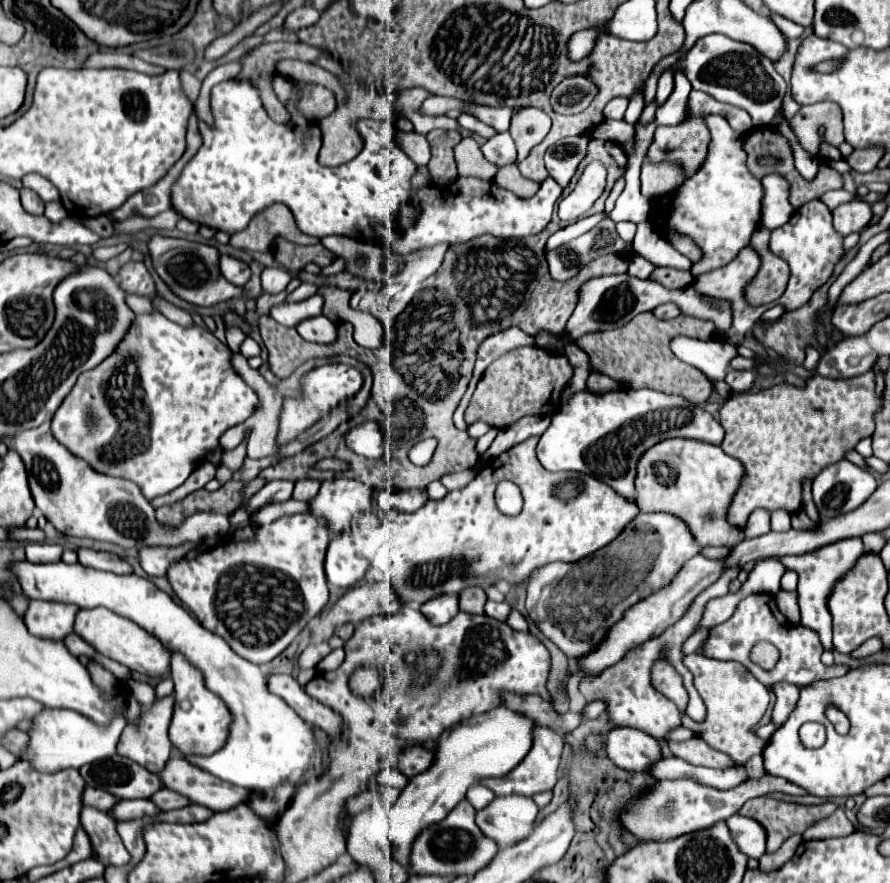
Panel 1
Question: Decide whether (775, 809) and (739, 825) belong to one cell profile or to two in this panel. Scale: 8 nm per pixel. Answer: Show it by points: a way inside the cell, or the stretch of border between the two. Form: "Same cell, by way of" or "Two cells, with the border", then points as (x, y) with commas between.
Two cells, with the border (737, 814), (741, 814), (741, 816), (746, 816), (747, 818), (753, 819), (754, 821), (759, 822), (759, 824), (763, 828), (765, 828), (766, 853)

